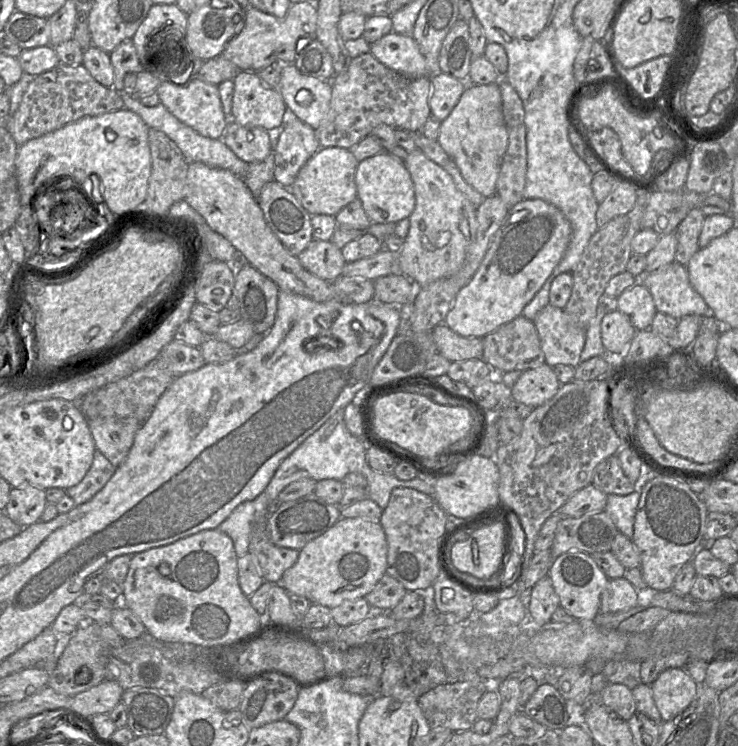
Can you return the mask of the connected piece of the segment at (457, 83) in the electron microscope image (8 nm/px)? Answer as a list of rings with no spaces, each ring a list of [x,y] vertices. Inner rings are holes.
[[[439,72],[431,77],[432,91],[429,97],[431,115],[444,121],[458,103],[467,82]]]

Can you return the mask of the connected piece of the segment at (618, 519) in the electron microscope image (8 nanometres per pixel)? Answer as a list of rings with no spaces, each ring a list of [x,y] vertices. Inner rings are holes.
[[[642,489],[628,495],[608,494],[604,511],[613,520],[618,531],[632,539],[634,520]]]

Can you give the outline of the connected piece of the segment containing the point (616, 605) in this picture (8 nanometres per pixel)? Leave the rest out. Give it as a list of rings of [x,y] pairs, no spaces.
[[[625,578],[609,579],[600,600],[602,613],[628,610],[639,604],[639,591]]]

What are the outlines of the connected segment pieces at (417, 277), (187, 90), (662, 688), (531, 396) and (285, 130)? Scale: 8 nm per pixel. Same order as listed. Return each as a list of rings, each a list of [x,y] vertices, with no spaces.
[[[420,150],[409,153],[404,160],[415,187],[416,205],[409,217],[410,228],[404,246],[399,252],[399,269],[417,287],[425,286],[438,279],[455,274],[463,265],[468,245],[474,240],[477,231],[477,208],[456,187],[451,175],[431,161]]]
[[[198,77],[185,84],[162,81],[156,89],[160,103],[178,120],[191,127],[201,136],[222,139],[229,124],[229,117],[223,111],[218,85],[207,83]]]
[[[669,668],[661,672],[651,689],[662,722],[672,720],[689,707],[696,699],[699,687],[685,668]]]
[[[543,363],[522,371],[511,388],[511,398],[530,407],[538,407],[550,400],[560,388],[553,368]]]
[[[288,118],[274,136],[274,181],[286,188],[294,183],[305,163],[321,148],[315,130],[297,118]]]

